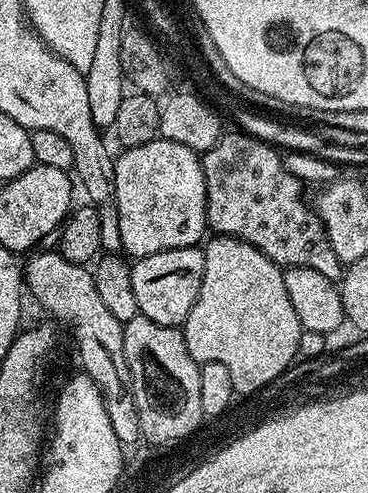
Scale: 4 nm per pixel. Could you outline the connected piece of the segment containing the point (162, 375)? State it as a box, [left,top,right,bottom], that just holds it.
[123,314,205,446]

